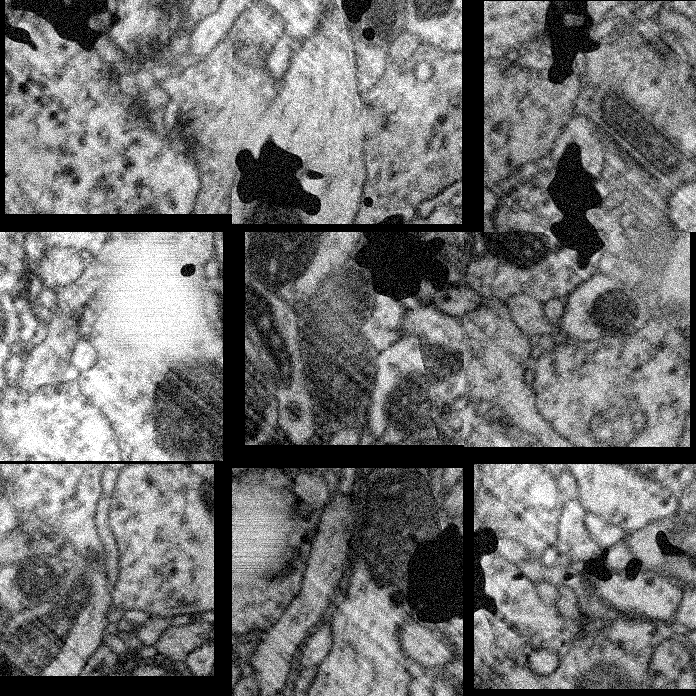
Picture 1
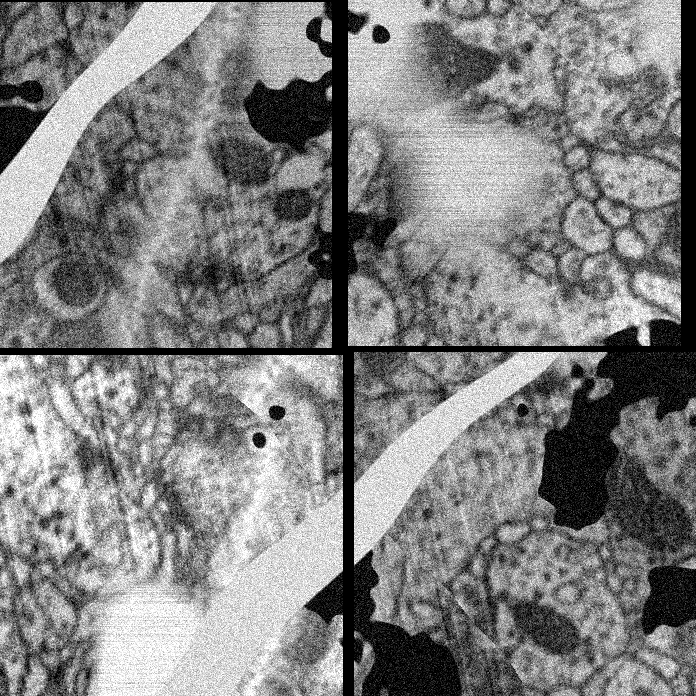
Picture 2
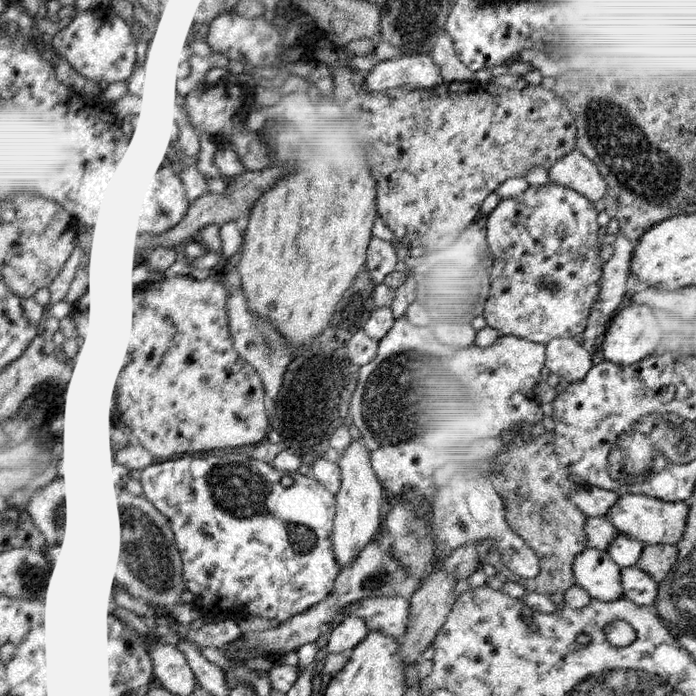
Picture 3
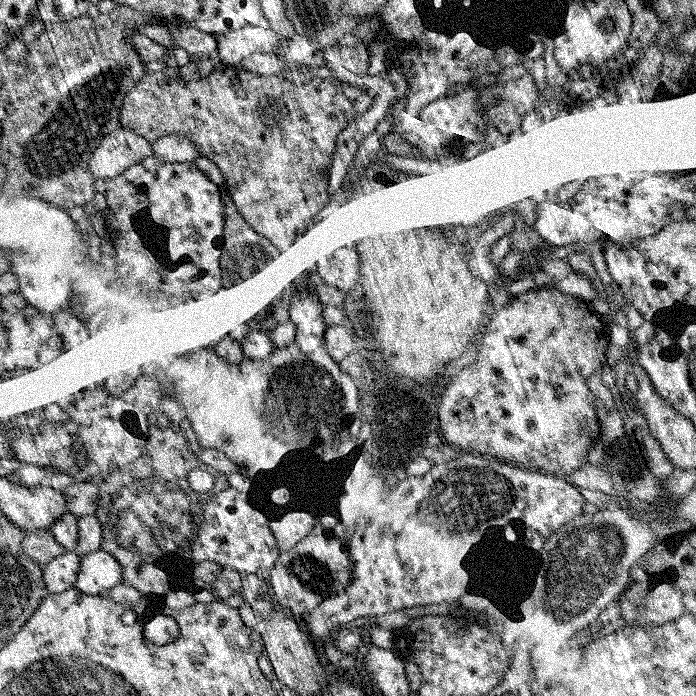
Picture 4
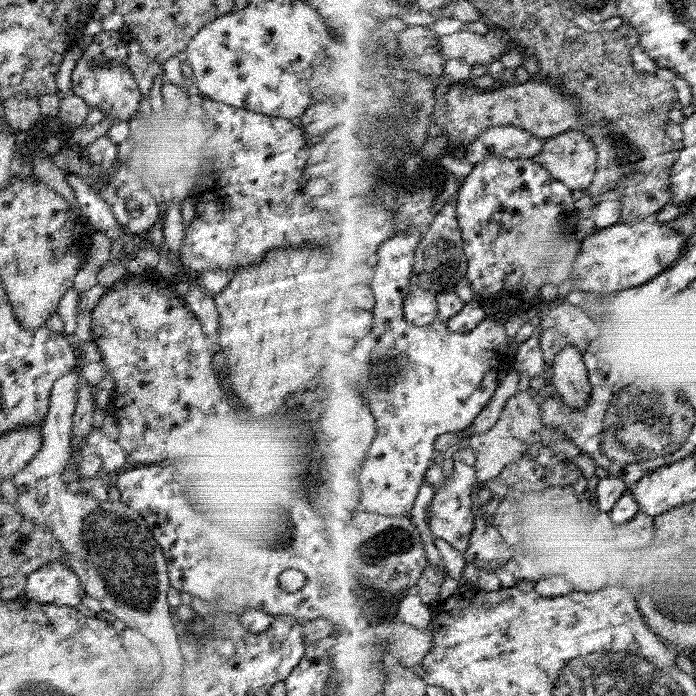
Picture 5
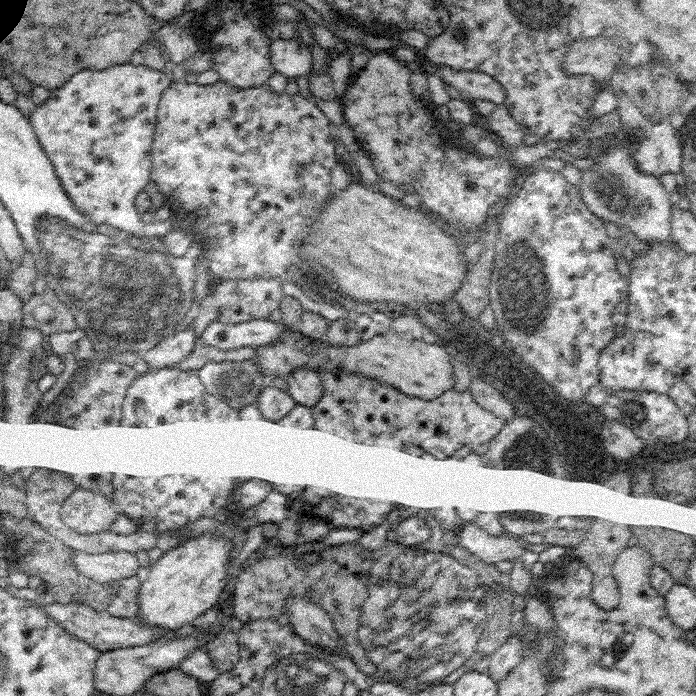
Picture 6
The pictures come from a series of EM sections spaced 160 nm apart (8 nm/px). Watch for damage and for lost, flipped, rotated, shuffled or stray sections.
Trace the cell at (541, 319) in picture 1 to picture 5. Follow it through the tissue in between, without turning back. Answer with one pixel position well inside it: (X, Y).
(571, 377)

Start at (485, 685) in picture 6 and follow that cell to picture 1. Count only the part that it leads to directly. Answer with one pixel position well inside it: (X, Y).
(574, 539)

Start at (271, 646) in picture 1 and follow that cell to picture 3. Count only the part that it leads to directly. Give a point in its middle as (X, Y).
(359, 501)

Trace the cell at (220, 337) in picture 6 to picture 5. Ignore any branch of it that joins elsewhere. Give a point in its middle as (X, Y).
(422, 382)

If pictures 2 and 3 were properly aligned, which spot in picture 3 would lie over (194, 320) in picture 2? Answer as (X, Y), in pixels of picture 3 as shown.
(206, 656)

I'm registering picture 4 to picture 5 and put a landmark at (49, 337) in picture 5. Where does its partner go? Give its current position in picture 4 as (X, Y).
(650, 346)

